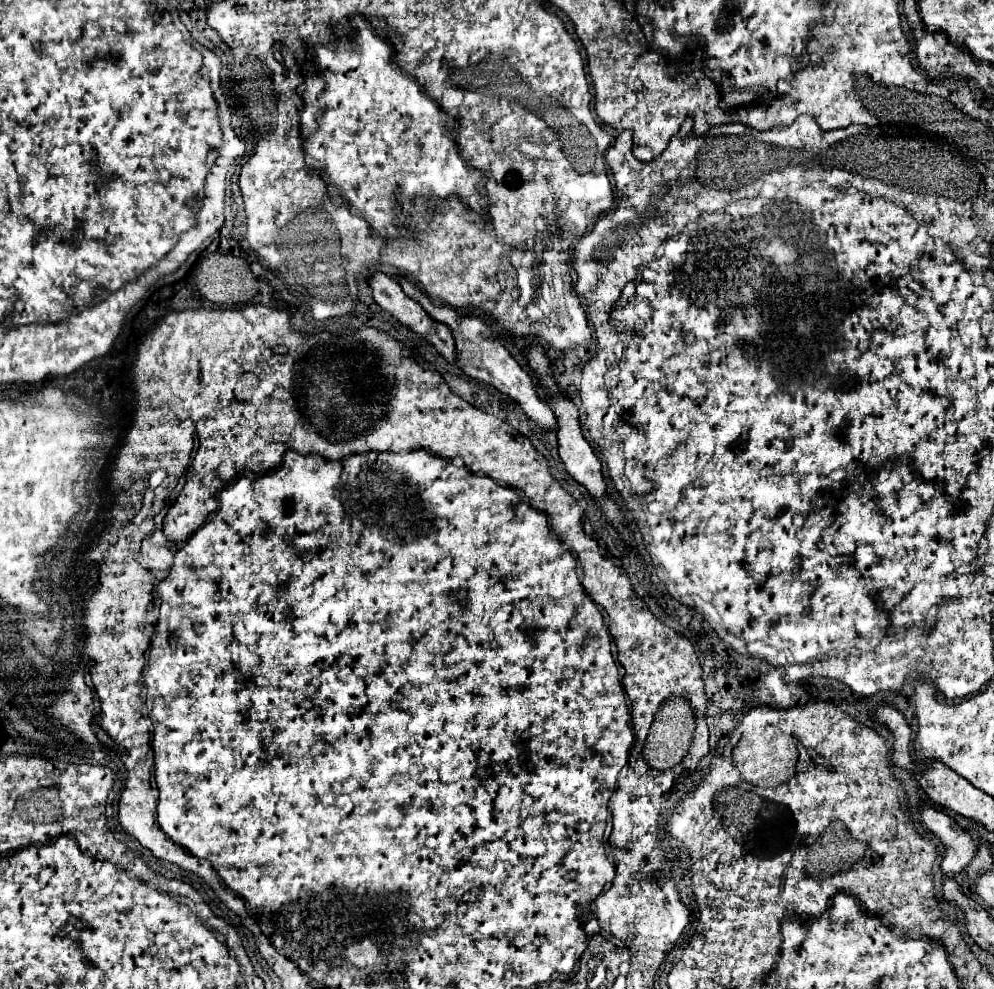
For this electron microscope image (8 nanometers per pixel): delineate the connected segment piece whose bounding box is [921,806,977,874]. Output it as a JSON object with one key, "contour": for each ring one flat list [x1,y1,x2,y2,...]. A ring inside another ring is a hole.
{"contour":[[931,806,921,808,923,826,931,830,945,846,945,856,941,862,943,874,959,874,977,854,977,844,971,836,945,812,935,810]]}

